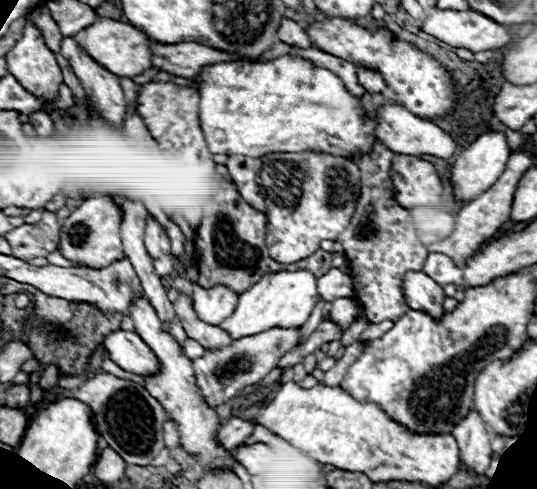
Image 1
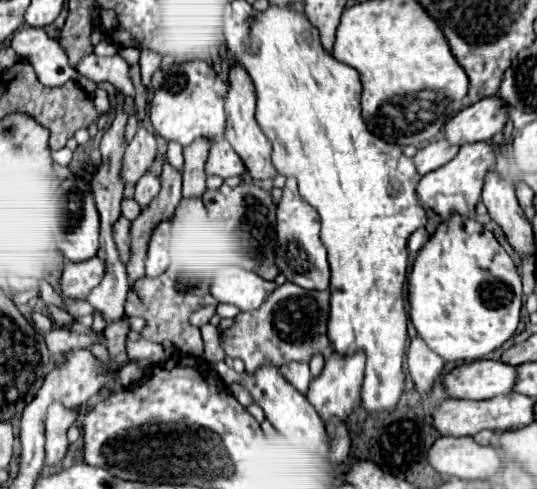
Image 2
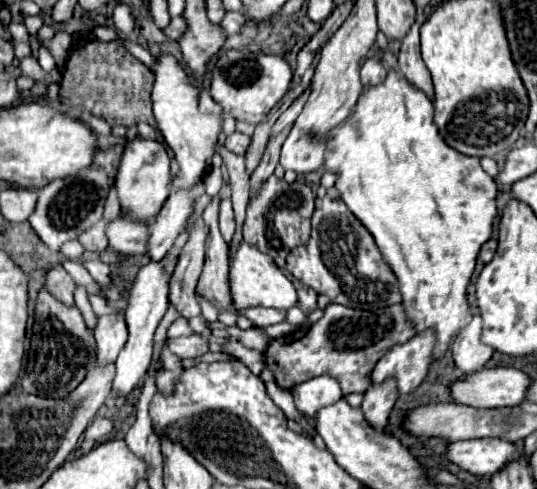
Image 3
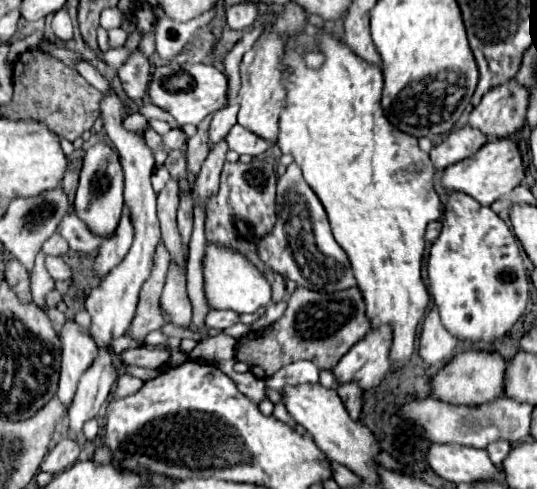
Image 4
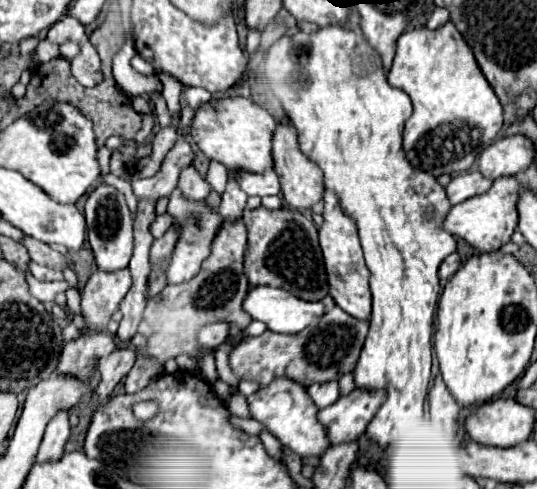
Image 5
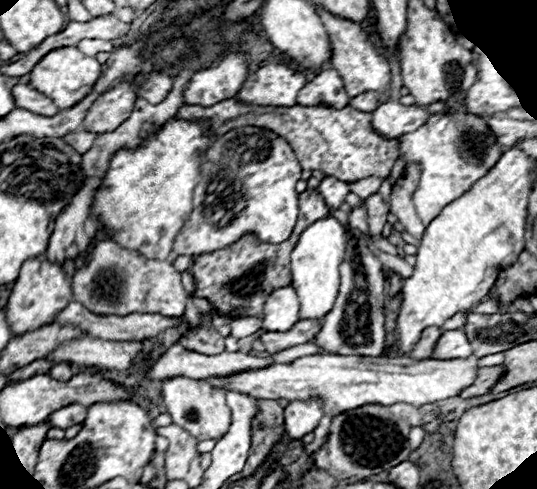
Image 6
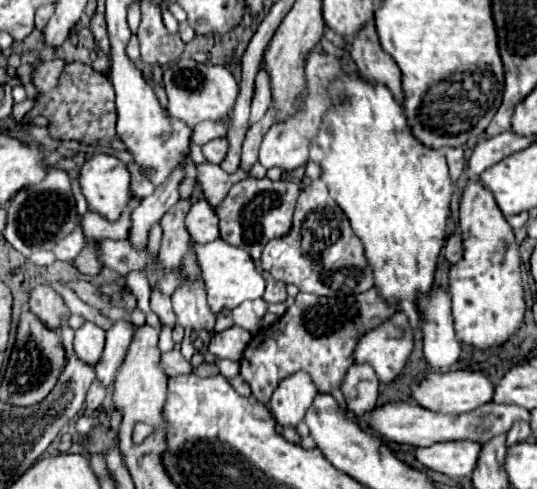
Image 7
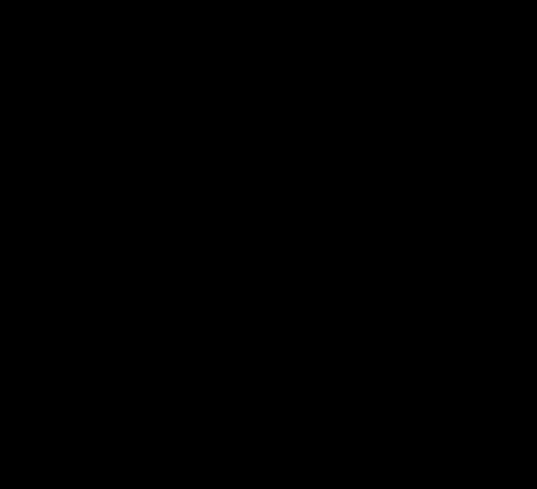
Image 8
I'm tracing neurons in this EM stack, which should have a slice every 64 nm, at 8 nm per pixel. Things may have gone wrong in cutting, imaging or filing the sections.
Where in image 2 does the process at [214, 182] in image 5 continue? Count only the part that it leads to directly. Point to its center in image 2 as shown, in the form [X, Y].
[174, 154]

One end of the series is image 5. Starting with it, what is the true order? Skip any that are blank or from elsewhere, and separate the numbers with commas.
5, 2, 4, 3, 7, 1, 6

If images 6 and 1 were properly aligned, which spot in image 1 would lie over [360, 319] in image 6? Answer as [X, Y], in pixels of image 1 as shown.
[235, 368]

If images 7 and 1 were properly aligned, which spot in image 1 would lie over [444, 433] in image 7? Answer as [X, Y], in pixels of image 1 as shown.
[516, 184]

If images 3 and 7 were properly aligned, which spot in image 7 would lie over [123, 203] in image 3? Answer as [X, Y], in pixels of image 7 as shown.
[88, 216]

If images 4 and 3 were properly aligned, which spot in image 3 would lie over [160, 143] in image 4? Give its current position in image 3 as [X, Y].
[216, 146]

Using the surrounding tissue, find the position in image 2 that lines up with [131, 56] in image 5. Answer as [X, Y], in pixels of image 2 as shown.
[95, 44]

